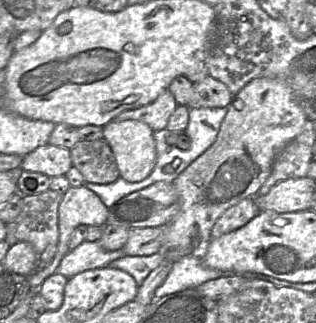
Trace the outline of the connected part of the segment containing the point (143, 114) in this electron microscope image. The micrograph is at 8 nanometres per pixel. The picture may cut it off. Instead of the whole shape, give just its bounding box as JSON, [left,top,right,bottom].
[112,89,178,131]

